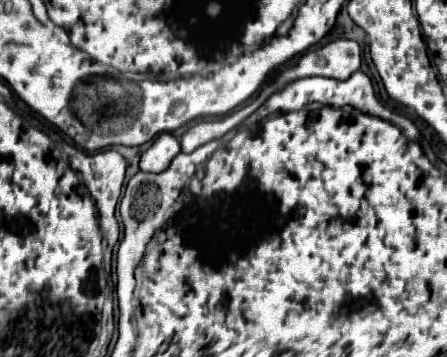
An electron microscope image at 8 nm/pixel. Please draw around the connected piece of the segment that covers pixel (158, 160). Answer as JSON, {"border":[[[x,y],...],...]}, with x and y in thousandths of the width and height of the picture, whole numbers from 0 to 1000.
{"border":[[[362,373],[331,412],[331,423],[318,434],[318,445],[313,445],[313,479],[327,479],[327,485],[367,479],[398,429],[403,429],[398,389],[389,378],[380,378],[380,373]]]}

